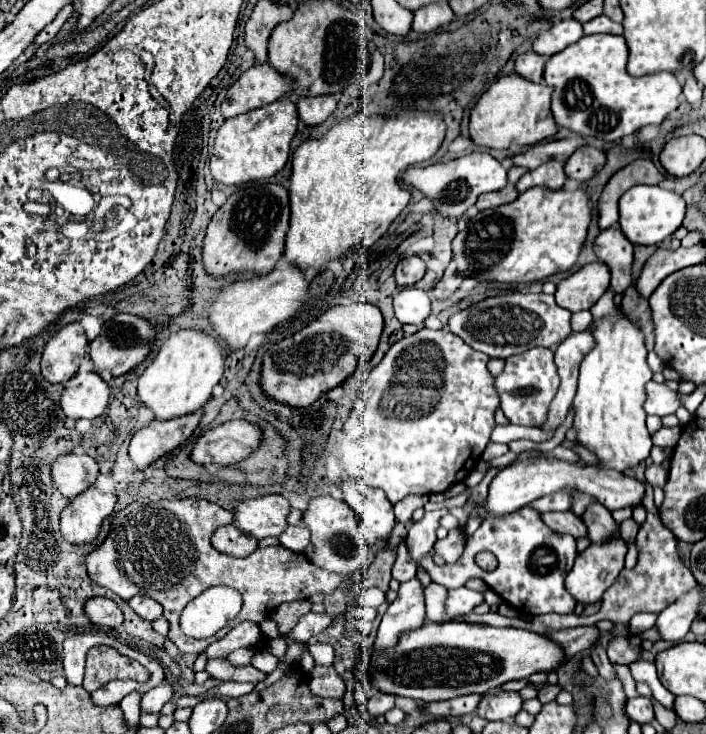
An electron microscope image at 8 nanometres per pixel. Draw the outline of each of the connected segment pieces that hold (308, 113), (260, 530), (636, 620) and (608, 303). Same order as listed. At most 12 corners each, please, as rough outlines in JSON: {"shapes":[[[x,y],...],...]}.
{"shapes":[[[332,94],[298,98],[300,118],[316,126],[334,108]],[[280,494],[236,504],[234,524],[258,540],[288,526]],[[634,614],[630,626],[648,630],[656,624],[658,614]],[[608,288],[592,306],[594,320],[614,312],[614,292]]]}

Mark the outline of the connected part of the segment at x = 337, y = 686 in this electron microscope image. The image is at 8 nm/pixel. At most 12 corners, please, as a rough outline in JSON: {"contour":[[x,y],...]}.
{"contour":[[314,664],[310,688],[322,698],[342,698],[344,680],[334,666]]}

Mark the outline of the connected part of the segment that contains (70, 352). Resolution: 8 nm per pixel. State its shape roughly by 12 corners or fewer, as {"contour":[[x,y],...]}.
{"contour":[[80,322],[62,326],[44,346],[42,372],[64,384],[84,360]]}

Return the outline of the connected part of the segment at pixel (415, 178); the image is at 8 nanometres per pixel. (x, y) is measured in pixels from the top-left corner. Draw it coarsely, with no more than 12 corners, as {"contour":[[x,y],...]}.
{"contour":[[488,152],[408,168],[402,182],[460,218],[484,192],[506,186]]}

